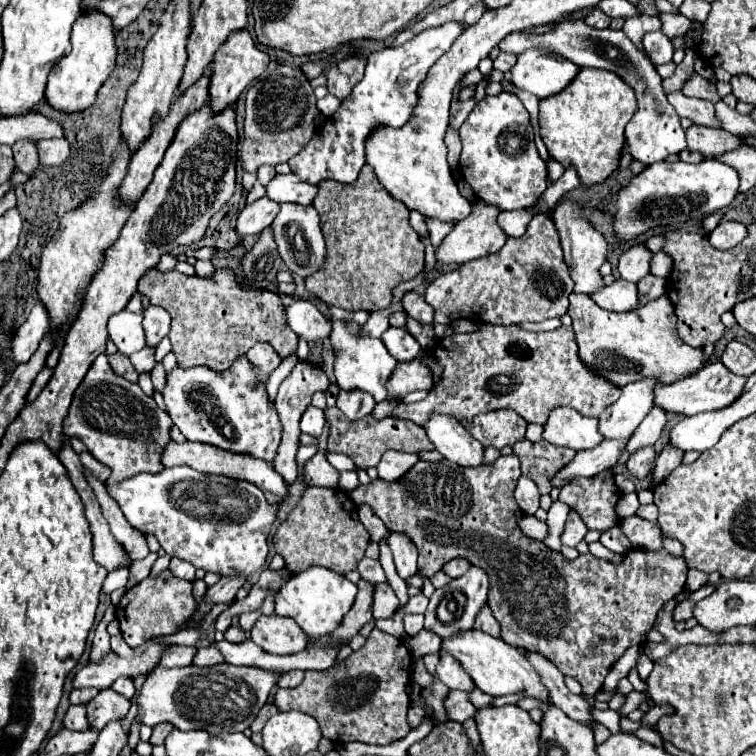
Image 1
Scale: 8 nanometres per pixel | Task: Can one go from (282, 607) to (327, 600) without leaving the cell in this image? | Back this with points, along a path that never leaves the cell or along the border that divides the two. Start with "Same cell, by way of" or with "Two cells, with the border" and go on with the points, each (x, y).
Same cell, by way of (313, 602)

